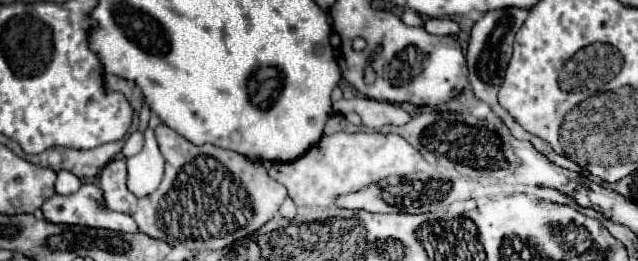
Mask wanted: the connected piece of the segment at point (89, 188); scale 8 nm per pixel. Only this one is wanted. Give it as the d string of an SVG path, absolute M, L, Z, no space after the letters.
M85 183L73 195L53 195L43 203L41 211L49 223L63 225L85 225L85 227L101 227L121 233L135 233L137 223L131 215L113 213L101 207L103 193L95 183Z

